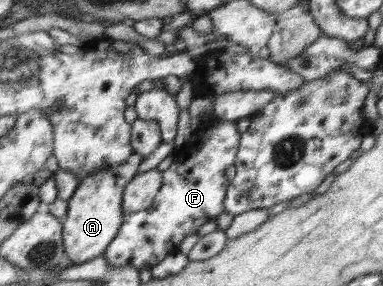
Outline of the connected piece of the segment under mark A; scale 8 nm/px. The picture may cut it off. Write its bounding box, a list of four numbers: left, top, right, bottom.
[64,153,142,266]

